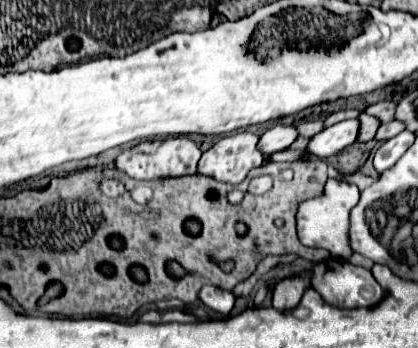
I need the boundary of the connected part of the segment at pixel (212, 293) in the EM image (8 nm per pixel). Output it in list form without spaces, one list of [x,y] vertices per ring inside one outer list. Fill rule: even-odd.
[[[203,286],[201,292],[199,292],[199,300],[211,308],[213,312],[221,314],[221,316],[229,316],[229,312],[233,310],[233,302],[235,302],[235,296],[227,290],[221,290],[217,286]]]

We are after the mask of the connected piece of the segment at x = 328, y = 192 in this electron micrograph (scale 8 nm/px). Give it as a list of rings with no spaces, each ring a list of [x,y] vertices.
[[[327,180],[325,192],[319,198],[311,198],[297,208],[297,236],[299,242],[311,248],[323,248],[331,252],[332,258],[347,260],[353,254],[349,243],[349,212],[357,204],[357,186]]]

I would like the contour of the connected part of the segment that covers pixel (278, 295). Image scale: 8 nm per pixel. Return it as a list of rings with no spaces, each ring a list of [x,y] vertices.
[[[305,272],[305,274],[299,274],[299,276],[291,276],[291,278],[281,280],[273,288],[273,308],[283,310],[283,312],[285,310],[293,310],[299,304],[305,288],[309,288],[309,276],[311,274]]]

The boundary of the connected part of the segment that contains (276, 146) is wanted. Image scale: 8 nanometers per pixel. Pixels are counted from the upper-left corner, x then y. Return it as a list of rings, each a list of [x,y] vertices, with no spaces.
[[[277,124],[277,126],[269,128],[265,134],[261,134],[257,148],[265,156],[271,156],[275,152],[281,152],[281,150],[289,148],[295,138],[297,138],[295,126],[281,126],[281,124]]]

